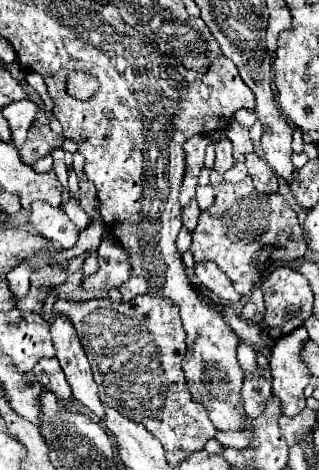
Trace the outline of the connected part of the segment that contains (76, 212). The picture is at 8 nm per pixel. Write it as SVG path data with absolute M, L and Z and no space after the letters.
M69 199L67 207L65 207L65 213L69 215L69 219L75 223L75 227L77 227L79 231L83 231L83 229L87 227L87 223L89 223L89 215L83 211L83 207L79 205L77 199Z

